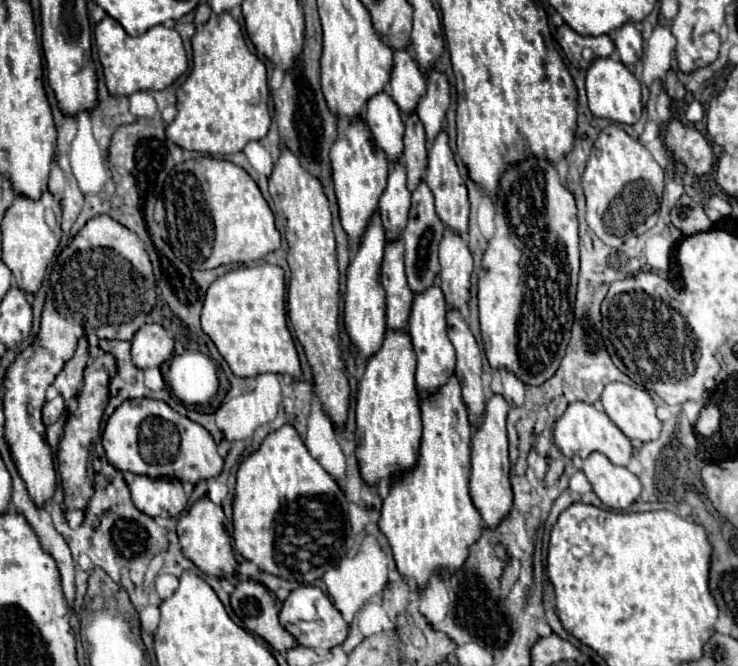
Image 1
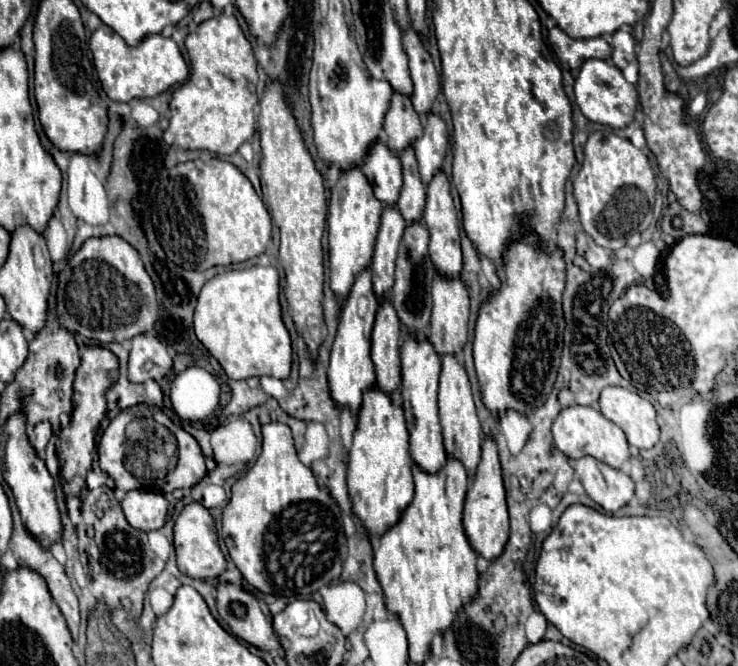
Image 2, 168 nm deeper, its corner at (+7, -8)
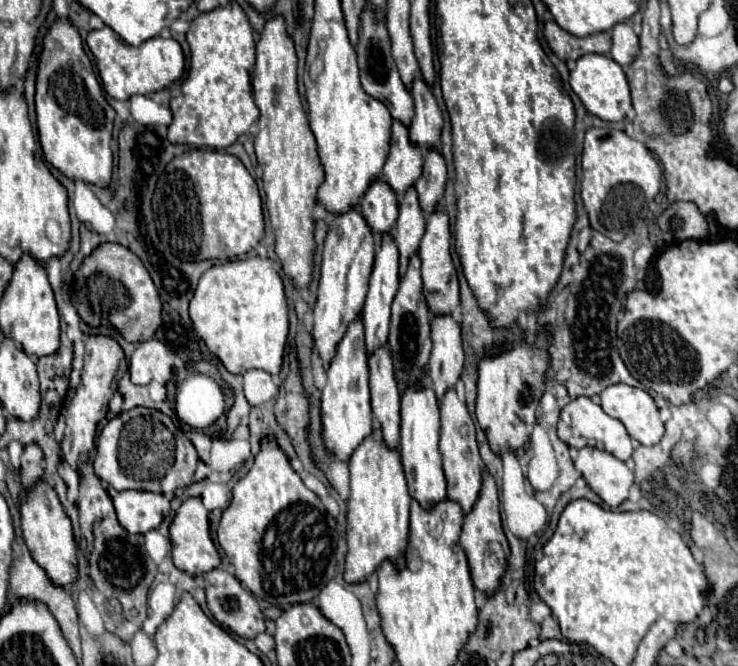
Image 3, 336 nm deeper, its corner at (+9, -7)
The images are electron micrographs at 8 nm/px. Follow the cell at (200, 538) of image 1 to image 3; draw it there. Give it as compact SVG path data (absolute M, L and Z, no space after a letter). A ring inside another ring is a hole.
M187 498L181 508L177 510L171 526L169 526L169 534L171 534L171 544L173 544L173 564L183 570L183 572L189 572L191 576L199 576L199 574L205 574L209 570L215 570L219 568L219 552L211 540L211 534L209 534L209 520L207 520L207 510L201 502L201 498Z

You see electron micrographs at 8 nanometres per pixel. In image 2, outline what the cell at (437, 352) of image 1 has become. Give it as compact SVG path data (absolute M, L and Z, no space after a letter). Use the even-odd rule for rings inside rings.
M407 335L403 349L401 349L401 367L403 367L401 401L403 401L407 431L409 431L411 459L425 473L439 473L447 461L443 437L441 437L441 425L439 425L439 411L437 411L437 387L439 387L441 359L429 341L419 343L417 339Z

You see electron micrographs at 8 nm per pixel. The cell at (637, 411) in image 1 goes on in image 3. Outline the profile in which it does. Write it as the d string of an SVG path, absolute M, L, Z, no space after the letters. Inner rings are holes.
M613 384L613 386L609 386L601 392L601 408L611 418L621 420L623 426L627 428L629 436L633 440L641 442L643 446L653 446L663 436L663 422L659 420L659 410L657 410L653 398L641 388L633 388L633 386L627 386L627 384Z

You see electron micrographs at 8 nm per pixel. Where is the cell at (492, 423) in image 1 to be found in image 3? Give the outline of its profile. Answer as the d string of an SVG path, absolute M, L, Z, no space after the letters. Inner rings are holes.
M485 472L481 494L479 494L473 510L465 516L459 540L461 540L461 548L467 554L469 568L471 568L471 578L473 578L475 588L479 588L485 596L489 592L495 592L497 584L499 584L499 580L501 580L501 576L503 576L503 572L507 568L505 562L507 562L507 556L509 556L509 542L507 542L503 526L501 526L497 484L495 484L495 478L489 472Z

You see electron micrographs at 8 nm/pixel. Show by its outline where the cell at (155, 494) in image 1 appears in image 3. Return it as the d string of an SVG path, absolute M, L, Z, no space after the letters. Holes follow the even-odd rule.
M125 490L113 500L119 524L129 534L145 534L159 528L170 512L170 501L160 493Z

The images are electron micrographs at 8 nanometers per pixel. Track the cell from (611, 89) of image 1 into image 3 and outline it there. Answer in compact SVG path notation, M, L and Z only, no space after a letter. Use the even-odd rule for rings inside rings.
M581 56L581 60L577 60L575 70L571 72L569 84L583 102L585 110L601 120L619 122L631 110L631 94L625 72L611 56Z

